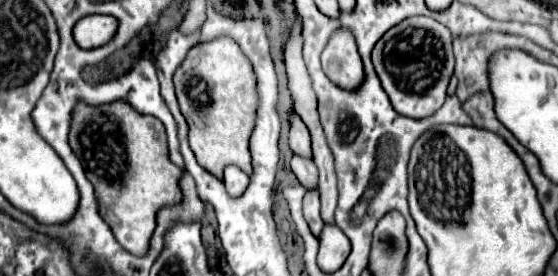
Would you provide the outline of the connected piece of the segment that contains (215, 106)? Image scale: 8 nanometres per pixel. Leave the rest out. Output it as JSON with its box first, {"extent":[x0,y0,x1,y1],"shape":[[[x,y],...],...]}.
{"extent":[173,36,257,178],"shape":[[[219,36],[195,44],[173,74],[173,84],[181,114],[189,126],[189,144],[197,162],[217,178],[223,178],[227,164],[235,164],[245,174],[251,174],[249,136],[255,126],[257,90],[253,68],[237,42],[229,36]]]}

